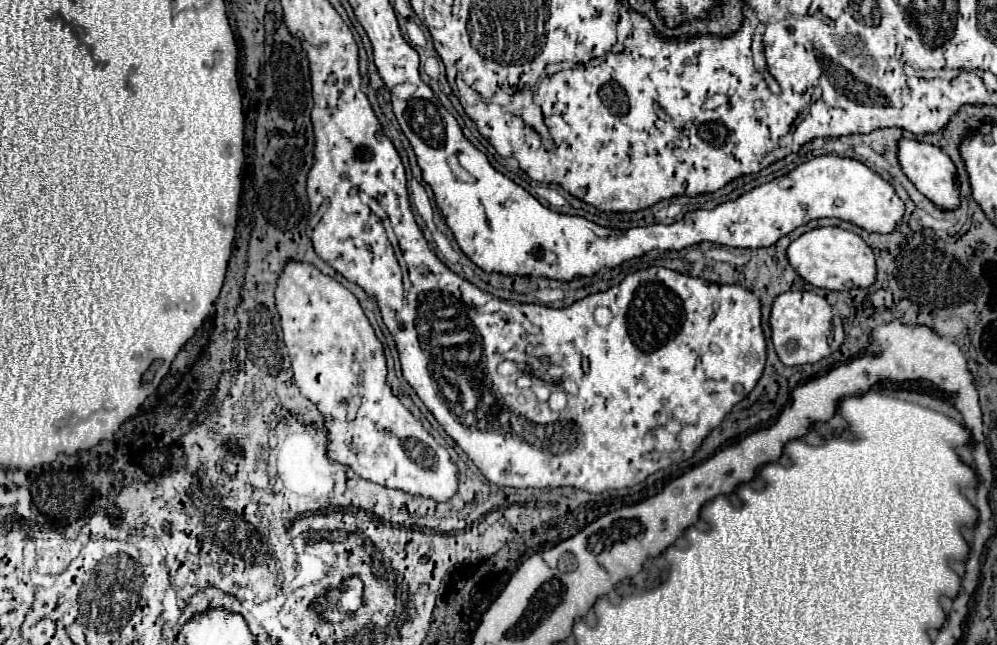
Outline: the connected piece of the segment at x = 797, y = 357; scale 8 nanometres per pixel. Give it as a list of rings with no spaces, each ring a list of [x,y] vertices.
[[[788,291],[776,297],[770,315],[772,343],[784,365],[796,367],[816,363],[832,355],[844,343],[844,327],[840,315],[836,315],[830,303],[810,291]]]

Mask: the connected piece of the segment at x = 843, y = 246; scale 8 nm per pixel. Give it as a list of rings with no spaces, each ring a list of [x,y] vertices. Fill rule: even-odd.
[[[820,227],[806,231],[788,247],[788,261],[804,281],[826,291],[866,289],[876,283],[874,253],[860,235],[840,227]]]

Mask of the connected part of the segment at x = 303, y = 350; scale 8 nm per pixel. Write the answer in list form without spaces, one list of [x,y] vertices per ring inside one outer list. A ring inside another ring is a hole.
[[[288,263],[280,275],[280,281],[278,281],[278,287],[276,287],[276,309],[280,311],[280,323],[282,323],[282,329],[284,329],[284,345],[288,349],[288,355],[290,355],[290,363],[292,363],[292,369],[294,369],[294,381],[300,389],[300,393],[304,397],[308,397],[318,409],[320,413],[324,413],[324,419],[326,419],[326,427],[328,427],[328,433],[330,433],[330,443],[328,443],[328,455],[330,459],[342,463],[342,465],[348,465],[352,467],[360,477],[372,481],[372,483],[378,483],[382,487],[388,487],[388,489],[400,489],[408,495],[414,495],[414,497],[426,497],[426,499],[434,499],[436,503],[446,503],[450,501],[456,491],[458,491],[458,467],[456,463],[450,459],[448,451],[436,443],[436,439],[424,429],[424,425],[398,401],[398,397],[392,395],[390,387],[386,385],[386,359],[384,359],[384,349],[382,349],[382,343],[378,341],[368,317],[364,315],[358,299],[354,297],[352,291],[348,291],[346,287],[342,287],[336,279],[320,273],[314,265],[308,265],[308,263]],[[348,405],[358,405],[356,411],[348,411]]]

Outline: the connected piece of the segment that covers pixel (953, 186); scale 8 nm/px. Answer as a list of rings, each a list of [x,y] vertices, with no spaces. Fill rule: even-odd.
[[[900,139],[900,143],[898,143],[898,161],[900,161],[906,177],[938,209],[942,209],[942,211],[954,211],[958,207],[960,195],[958,195],[958,183],[956,183],[956,167],[954,167],[952,159],[942,149],[938,149],[934,145],[918,143],[918,141]]]

